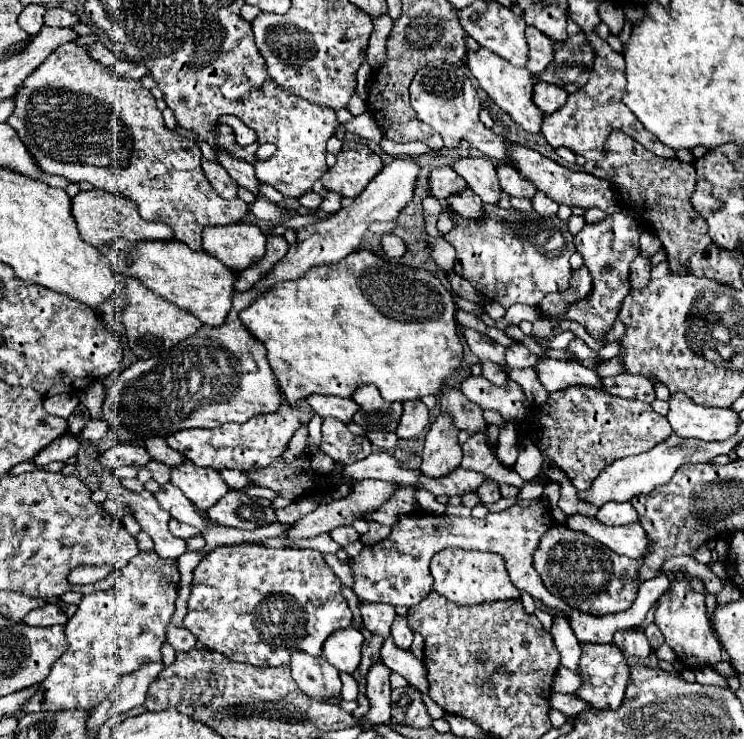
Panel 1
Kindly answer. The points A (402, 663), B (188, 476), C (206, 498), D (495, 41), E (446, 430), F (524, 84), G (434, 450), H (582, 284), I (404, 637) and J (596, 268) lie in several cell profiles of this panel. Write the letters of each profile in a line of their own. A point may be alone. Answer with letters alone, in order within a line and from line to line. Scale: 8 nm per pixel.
A
B C
D
E G
F
H
I
J

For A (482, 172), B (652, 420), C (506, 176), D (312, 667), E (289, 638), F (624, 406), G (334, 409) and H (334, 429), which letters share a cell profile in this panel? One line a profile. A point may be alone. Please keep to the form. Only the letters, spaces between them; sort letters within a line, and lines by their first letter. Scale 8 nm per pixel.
A
B F
C
D
E
G
H

